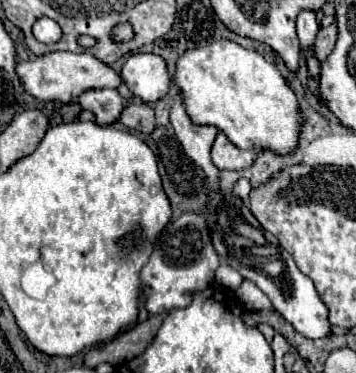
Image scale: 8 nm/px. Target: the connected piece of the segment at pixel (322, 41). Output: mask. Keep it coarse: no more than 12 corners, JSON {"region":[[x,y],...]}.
{"region":[[332,22],[318,32],[318,60],[328,58],[338,38],[338,26]]}

